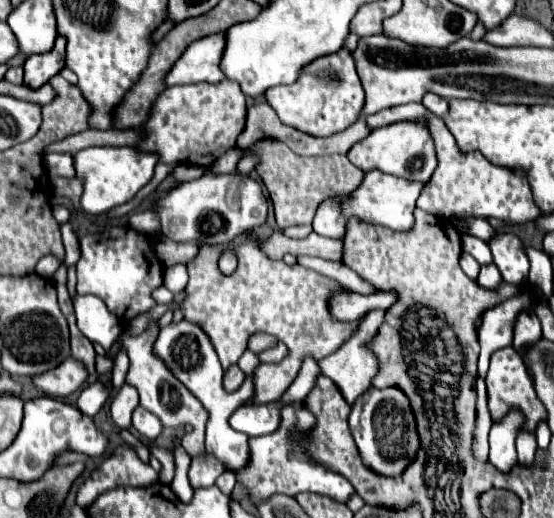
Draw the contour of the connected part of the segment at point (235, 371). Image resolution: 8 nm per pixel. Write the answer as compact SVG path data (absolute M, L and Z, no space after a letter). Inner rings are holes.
M234 365L234 367L230 367L230 369L228 369L228 373L224 375L224 389L226 389L228 393L234 393L234 391L244 383L245 379L245 373L240 371L240 367L238 367L238 365Z

